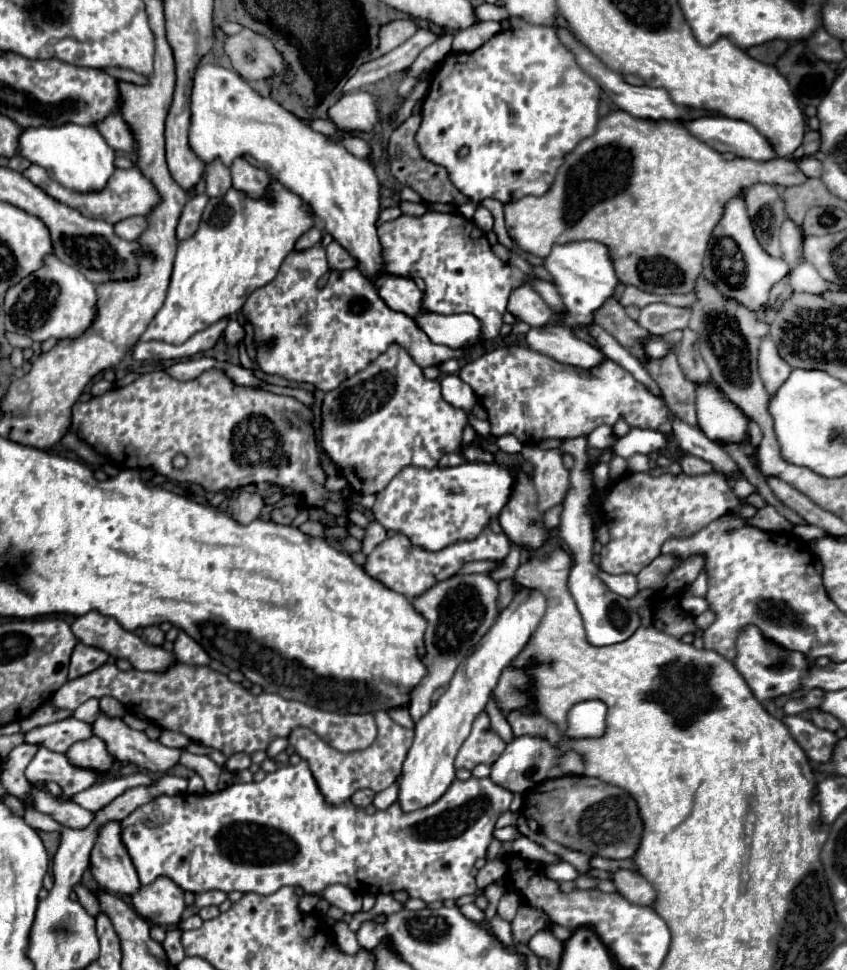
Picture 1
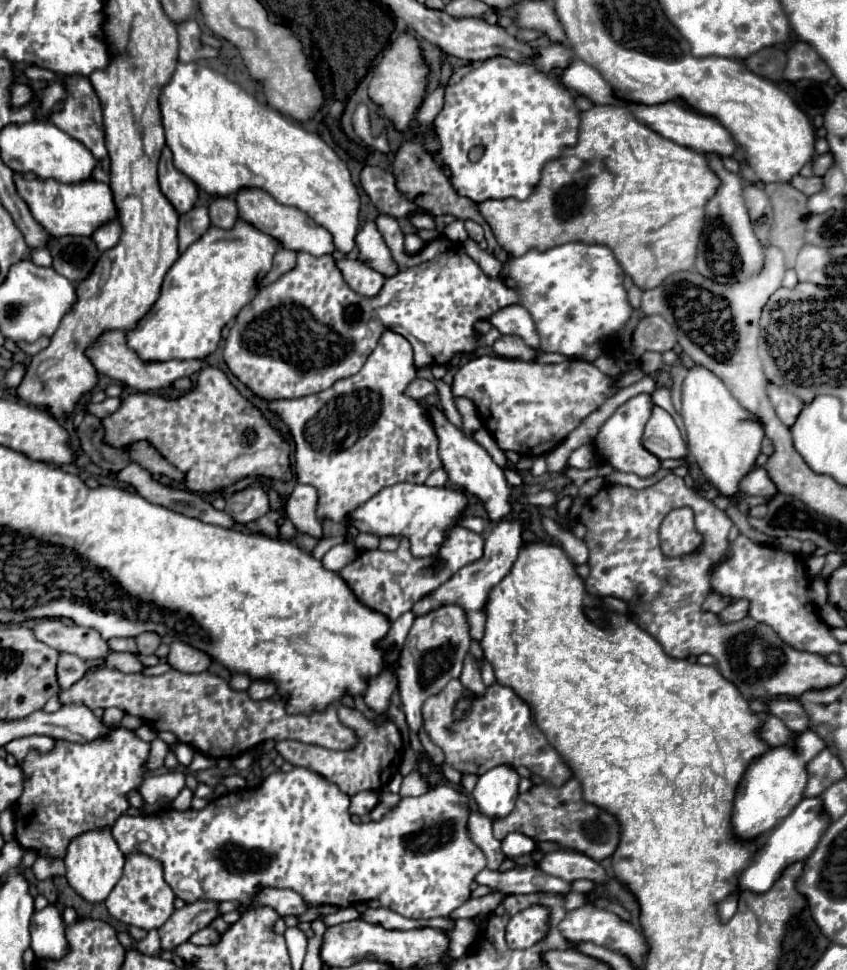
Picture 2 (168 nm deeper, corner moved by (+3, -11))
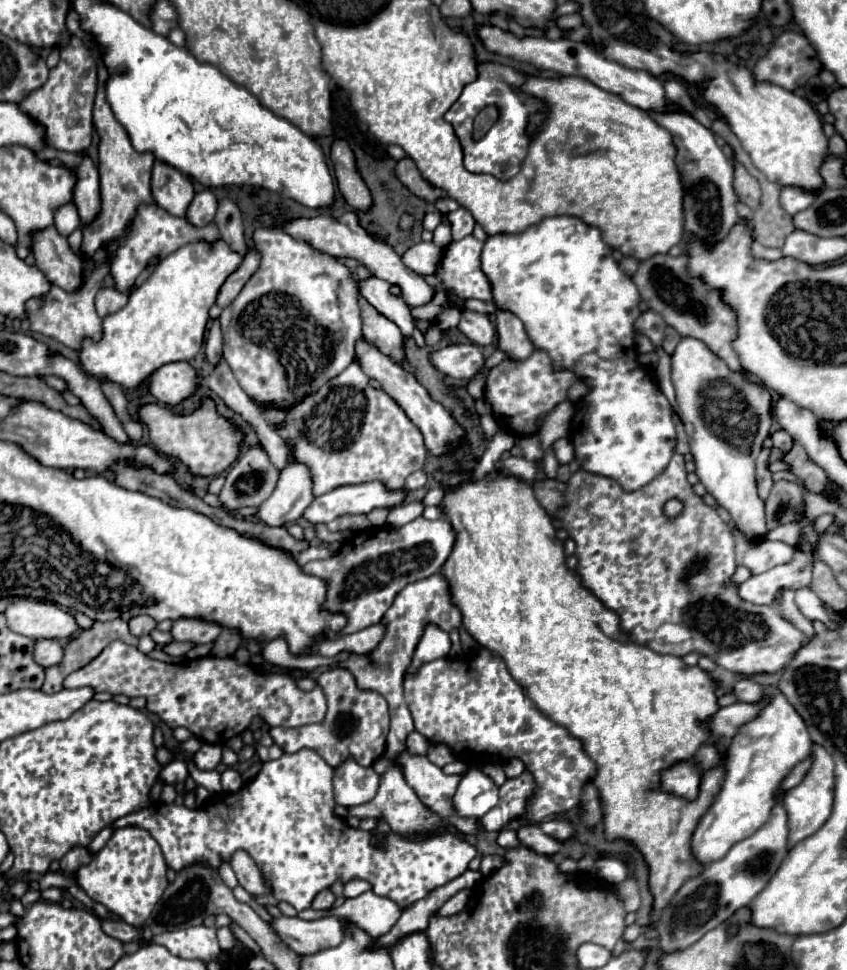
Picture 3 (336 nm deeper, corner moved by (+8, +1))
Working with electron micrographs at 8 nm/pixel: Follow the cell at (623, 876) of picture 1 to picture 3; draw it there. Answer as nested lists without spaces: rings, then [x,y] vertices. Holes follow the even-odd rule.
[[[521,825],[517,829],[517,839],[523,847],[529,847],[541,855],[555,855],[561,849],[561,843],[545,835],[539,825]]]

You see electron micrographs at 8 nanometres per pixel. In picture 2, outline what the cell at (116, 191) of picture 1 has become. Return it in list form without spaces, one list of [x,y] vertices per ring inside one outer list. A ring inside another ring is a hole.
[[[16,175],[16,189],[18,189],[20,197],[28,203],[34,219],[54,237],[92,235],[98,227],[118,219],[118,209],[114,205],[114,193],[108,183],[88,179],[82,183],[66,185],[66,183],[58,183],[54,179],[26,181],[26,179],[22,179],[22,175]]]

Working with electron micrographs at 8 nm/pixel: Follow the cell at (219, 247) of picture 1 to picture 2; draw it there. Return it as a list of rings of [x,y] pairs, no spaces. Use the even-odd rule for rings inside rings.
[[[238,219],[232,229],[220,229],[216,225],[210,225],[208,231],[194,243],[190,245],[170,267],[170,271],[164,277],[162,283],[162,293],[154,307],[148,311],[148,315],[138,323],[134,331],[126,333],[128,345],[142,357],[142,359],[156,359],[156,361],[166,361],[166,359],[198,359],[198,357],[208,357],[210,353],[216,351],[222,327],[232,321],[242,307],[246,307],[256,295],[256,285],[266,273],[270,271],[274,253],[280,249],[278,241],[274,237],[266,237],[266,233],[258,233],[254,225],[248,221]]]

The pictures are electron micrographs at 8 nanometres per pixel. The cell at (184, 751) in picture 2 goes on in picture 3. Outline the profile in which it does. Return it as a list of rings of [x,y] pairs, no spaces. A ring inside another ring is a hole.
[[[192,759],[186,760],[186,763],[197,786],[205,787],[211,794],[218,794],[222,791],[220,774],[216,770],[199,770]]]

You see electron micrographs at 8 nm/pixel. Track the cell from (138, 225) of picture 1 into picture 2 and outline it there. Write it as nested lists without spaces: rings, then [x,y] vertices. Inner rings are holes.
[[[110,221],[106,225],[102,225],[100,229],[96,229],[92,233],[96,245],[100,251],[106,251],[106,249],[112,249],[114,245],[118,245],[118,237],[122,235],[122,225],[118,221]]]

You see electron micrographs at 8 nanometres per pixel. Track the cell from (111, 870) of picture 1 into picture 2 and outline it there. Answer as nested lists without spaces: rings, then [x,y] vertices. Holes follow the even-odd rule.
[[[106,825],[106,829],[92,829],[90,833],[82,833],[82,837],[74,837],[74,841],[70,841],[64,857],[66,877],[76,893],[86,901],[104,903],[114,885],[122,879],[124,861],[124,853],[118,849],[118,843],[112,837],[112,825]]]

